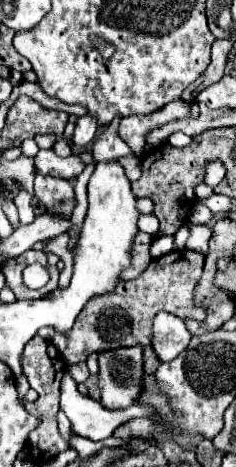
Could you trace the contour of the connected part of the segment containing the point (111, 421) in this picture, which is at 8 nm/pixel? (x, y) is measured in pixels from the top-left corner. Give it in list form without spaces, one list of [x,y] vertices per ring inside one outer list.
[[[69,373],[61,379],[61,409],[71,421],[71,433],[101,441],[125,421],[138,417],[151,417],[153,408],[147,405],[131,405],[127,409],[105,409],[99,401],[93,401],[77,391],[77,383]]]

